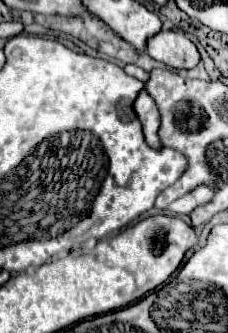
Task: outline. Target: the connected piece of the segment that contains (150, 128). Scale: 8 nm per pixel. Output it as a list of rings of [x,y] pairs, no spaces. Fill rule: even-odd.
[[[146,89],[140,91],[136,103],[134,103],[134,111],[138,115],[138,119],[142,121],[144,127],[144,135],[146,135],[146,143],[154,149],[162,149],[162,143],[158,139],[158,127],[160,127],[160,113],[158,107],[154,103],[154,99],[148,95]]]

